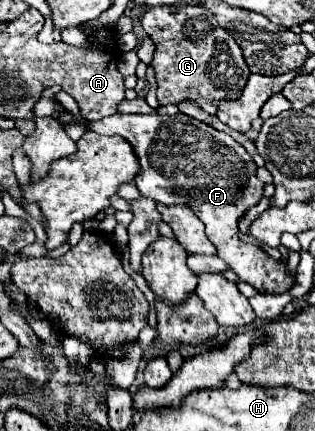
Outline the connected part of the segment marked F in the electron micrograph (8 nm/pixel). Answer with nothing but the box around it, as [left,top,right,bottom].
[53,111,295,295]

